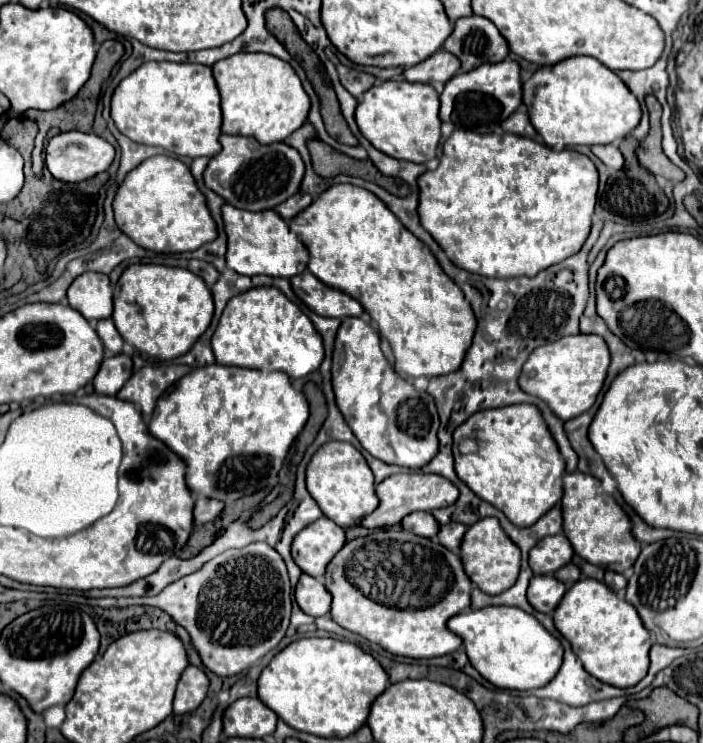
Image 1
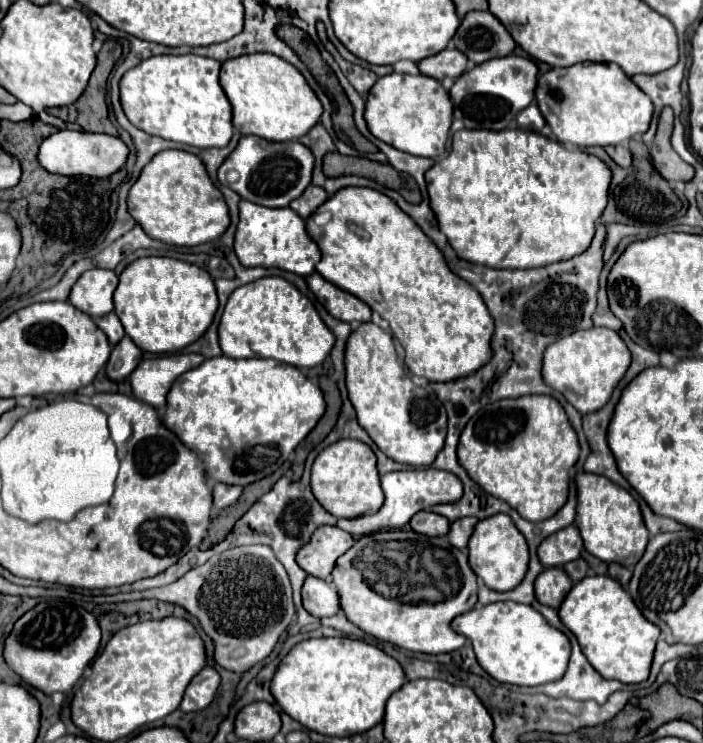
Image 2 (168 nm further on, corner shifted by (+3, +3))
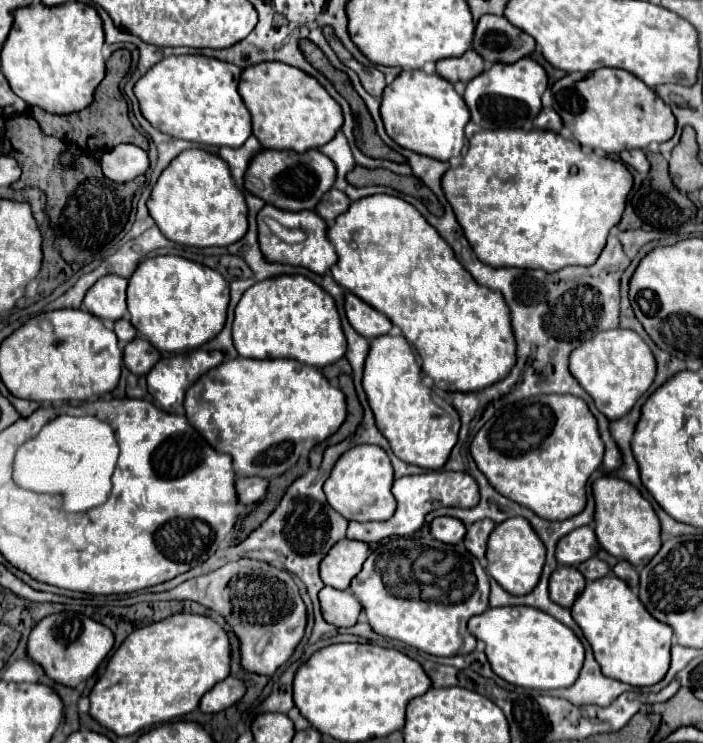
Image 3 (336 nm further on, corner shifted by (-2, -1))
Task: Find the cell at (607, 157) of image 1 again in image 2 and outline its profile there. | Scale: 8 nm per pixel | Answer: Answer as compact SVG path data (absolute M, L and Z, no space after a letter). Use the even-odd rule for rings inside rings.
M607 146L605 148L607 150L607 154L621 166L621 168L627 168L627 170L631 170L631 152L629 152L629 148L627 146Z

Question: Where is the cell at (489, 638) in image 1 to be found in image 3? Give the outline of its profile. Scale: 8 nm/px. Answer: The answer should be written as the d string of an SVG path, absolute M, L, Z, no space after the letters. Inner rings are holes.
M530 606L490 608L484 614L470 618L468 630L486 644L486 656L492 670L514 686L534 690L568 688L580 674L584 662L582 642L568 626L542 610Z

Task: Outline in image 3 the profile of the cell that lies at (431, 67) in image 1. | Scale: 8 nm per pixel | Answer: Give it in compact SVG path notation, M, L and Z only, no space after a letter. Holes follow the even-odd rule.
M466 50L458 58L444 58L436 62L436 72L444 76L448 82L468 82L476 78L484 70L484 60L472 50Z

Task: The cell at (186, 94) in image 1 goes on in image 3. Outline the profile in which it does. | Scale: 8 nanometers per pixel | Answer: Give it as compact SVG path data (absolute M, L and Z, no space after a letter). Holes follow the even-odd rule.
M170 56L134 84L134 94L142 116L160 132L198 144L238 148L250 136L250 114L238 94L240 72L238 66L216 58Z

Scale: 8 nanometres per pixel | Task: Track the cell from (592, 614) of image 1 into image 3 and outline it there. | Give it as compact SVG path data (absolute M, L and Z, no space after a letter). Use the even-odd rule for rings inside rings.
M604 576L588 582L570 610L584 638L590 642L604 676L612 676L638 688L652 686L664 678L670 664L672 628L654 620L624 580Z

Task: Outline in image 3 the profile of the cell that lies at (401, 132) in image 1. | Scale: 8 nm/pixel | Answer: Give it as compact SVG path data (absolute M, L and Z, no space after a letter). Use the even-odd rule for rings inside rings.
M404 70L400 72L392 84L388 84L382 92L382 104L380 104L380 116L384 122L386 134L402 148L412 150L416 154L424 154L436 160L446 162L450 156L458 156L464 148L464 126L470 120L468 106L464 104L462 96L458 96L452 88L452 84L438 74L424 74L422 70Z

